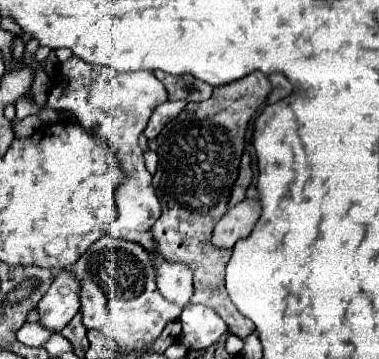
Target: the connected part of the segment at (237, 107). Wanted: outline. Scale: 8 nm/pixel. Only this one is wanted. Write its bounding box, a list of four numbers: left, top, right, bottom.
[151,72,271,338]

